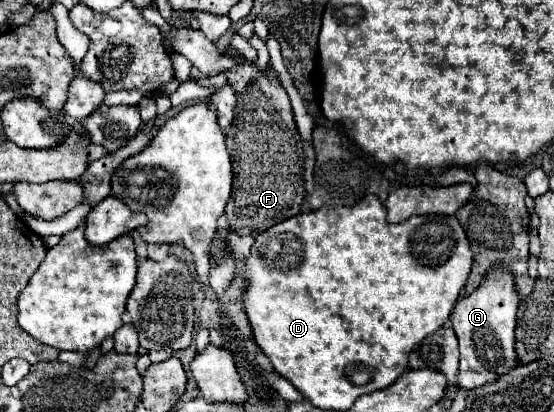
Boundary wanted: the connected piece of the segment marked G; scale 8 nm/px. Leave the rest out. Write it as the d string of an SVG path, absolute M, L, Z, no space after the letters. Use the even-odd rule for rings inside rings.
M494 266L484 282L468 296L458 298L452 310L452 326L460 342L460 388L478 388L488 384L512 368L516 368L516 312L518 312L518 296L514 292L514 278L508 268Z

